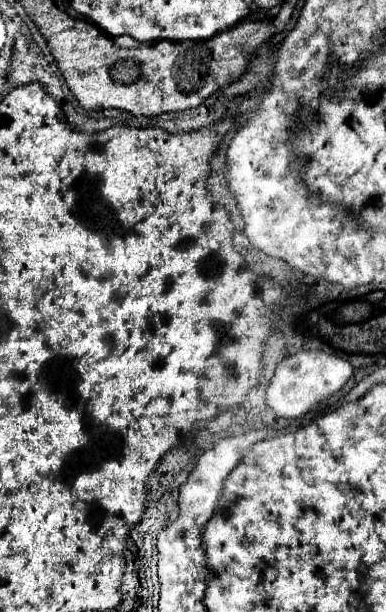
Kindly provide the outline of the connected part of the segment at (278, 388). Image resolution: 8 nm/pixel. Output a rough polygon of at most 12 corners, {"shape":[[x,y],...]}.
{"shape":[[324,351],[282,359],[266,389],[278,417],[302,417],[352,377]]}

